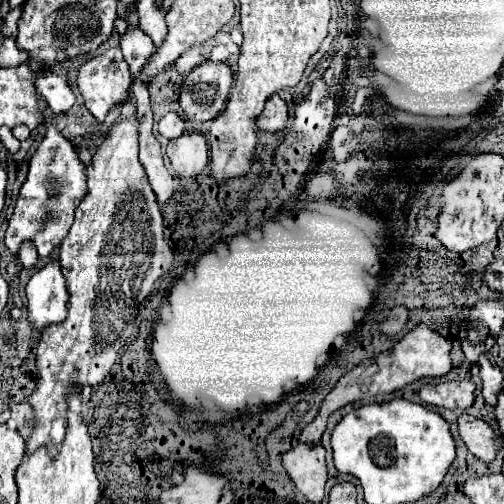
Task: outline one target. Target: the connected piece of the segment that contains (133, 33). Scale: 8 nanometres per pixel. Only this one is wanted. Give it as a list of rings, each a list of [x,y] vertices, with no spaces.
[[[127,4],[125,18],[127,18],[127,30],[119,40],[119,48],[125,56],[125,62],[131,68],[131,74],[135,76],[139,68],[147,62],[147,58],[153,54],[155,46],[153,40],[139,28],[139,14],[135,4]]]

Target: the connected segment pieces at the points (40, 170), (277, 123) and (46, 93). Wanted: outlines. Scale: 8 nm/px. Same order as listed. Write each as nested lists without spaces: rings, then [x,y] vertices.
[[[45,124],[45,128],[47,134],[29,160],[29,172],[21,186],[15,212],[5,232],[5,244],[11,252],[17,252],[23,240],[33,240],[39,256],[49,256],[67,236],[73,224],[73,210],[87,194],[85,164],[79,160],[75,146],[55,126]]]
[[[273,94],[267,102],[265,108],[261,112],[261,116],[257,118],[257,126],[261,130],[269,130],[269,132],[277,132],[283,130],[287,126],[287,104],[279,98],[279,94]]]
[[[51,70],[33,72],[37,92],[47,100],[53,114],[63,114],[75,104],[75,94],[67,80]]]

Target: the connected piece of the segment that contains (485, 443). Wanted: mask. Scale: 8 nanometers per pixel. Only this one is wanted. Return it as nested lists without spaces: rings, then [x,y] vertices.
[[[461,414],[457,418],[457,430],[471,454],[481,458],[483,462],[491,462],[495,458],[493,430],[481,418],[475,418],[471,414]]]

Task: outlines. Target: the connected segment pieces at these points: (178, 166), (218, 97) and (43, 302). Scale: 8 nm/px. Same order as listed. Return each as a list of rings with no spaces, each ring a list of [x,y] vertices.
[[[191,132],[179,136],[177,140],[171,140],[167,146],[167,158],[171,160],[171,166],[183,184],[197,178],[209,162],[205,136],[199,132]]]
[[[203,62],[193,68],[181,86],[179,106],[187,122],[201,126],[225,108],[233,84],[233,72],[225,62]]]
[[[57,260],[47,262],[37,270],[27,284],[27,302],[29,302],[29,322],[31,328],[43,330],[47,324],[63,322],[67,316],[67,290]]]

